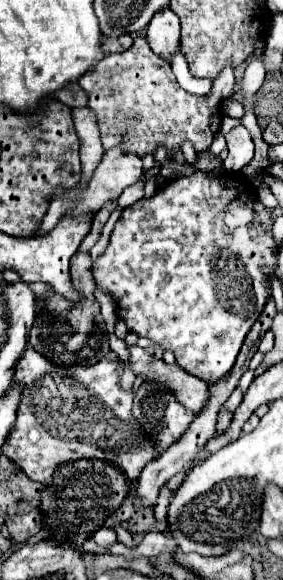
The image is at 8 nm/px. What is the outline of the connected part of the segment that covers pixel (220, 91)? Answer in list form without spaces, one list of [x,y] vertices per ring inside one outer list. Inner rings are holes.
[[[137,36],[133,40],[133,46],[121,54],[109,54],[105,56],[105,60],[101,60],[97,64],[95,70],[87,72],[85,76],[81,76],[79,86],[87,92],[87,108],[95,112],[97,116],[97,126],[101,130],[101,142],[103,148],[121,148],[123,152],[133,152],[135,156],[143,158],[147,154],[155,154],[157,146],[165,146],[169,156],[177,156],[181,154],[181,144],[185,140],[189,140],[195,148],[195,152],[205,152],[209,148],[209,144],[213,142],[215,134],[219,132],[221,126],[221,102],[233,94],[233,86],[235,86],[235,76],[233,76],[233,68],[223,68],[221,76],[217,76],[213,80],[213,88],[211,94],[207,96],[195,96],[185,92],[183,88],[179,88],[175,74],[171,72],[171,64],[161,60],[161,56],[157,56],[151,48],[145,36]]]

